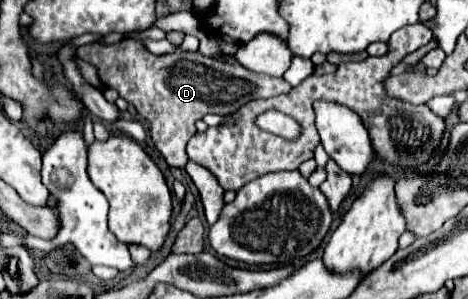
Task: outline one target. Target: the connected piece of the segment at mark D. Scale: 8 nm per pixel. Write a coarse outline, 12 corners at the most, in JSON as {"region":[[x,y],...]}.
{"region":[[136,39],[76,47],[150,123],[170,167],[206,113],[292,89]]}

